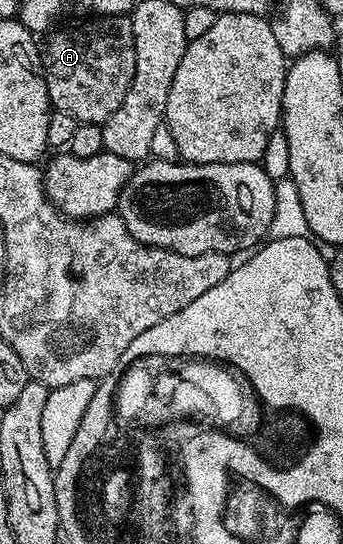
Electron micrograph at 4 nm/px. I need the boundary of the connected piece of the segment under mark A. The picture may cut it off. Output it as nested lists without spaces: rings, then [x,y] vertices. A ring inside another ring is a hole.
[[[91,16],[55,28],[45,34],[40,52],[51,106],[64,111],[64,115],[72,115],[78,124],[102,126],[120,108],[120,103],[124,103],[136,67],[136,47],[129,16]]]

